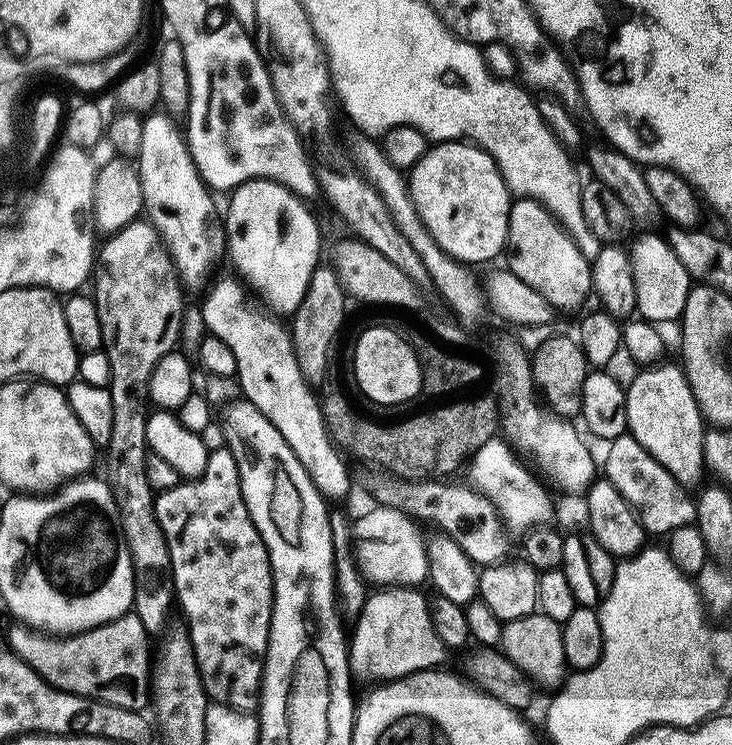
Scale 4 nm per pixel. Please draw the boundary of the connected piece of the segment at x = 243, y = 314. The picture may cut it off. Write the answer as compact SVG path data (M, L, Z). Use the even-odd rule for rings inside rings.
M239 279L224 280L208 297L204 300L204 324L208 327L207 331L213 336L217 336L230 350L236 359L236 376L240 380L240 388L243 399L250 401L254 407L262 413L269 422L286 438L290 450L302 462L310 482L325 501L344 500L348 496L348 491L352 488L352 476L348 473L348 468L344 465L342 457L336 453L334 442L330 437L328 425L324 423L324 414L322 404L319 399L312 397L310 386L305 380L304 375L300 373L300 367L296 361L296 353L292 350L292 338L287 327L284 328L271 315L263 316L260 312L255 312L248 305L248 300L244 297L246 288Z

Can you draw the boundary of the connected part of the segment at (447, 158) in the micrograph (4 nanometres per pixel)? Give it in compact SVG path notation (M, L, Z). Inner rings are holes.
M440 142L435 146L429 147L427 154L412 167L410 175L407 177L408 193L412 196L414 206L418 210L418 214L422 218L422 222L426 226L426 230L430 230L430 234L438 242L438 246L442 246L442 250L447 252L449 256L453 256L455 260L463 262L465 265L480 264L483 260L492 260L496 255L505 251L508 242L508 210L510 207L510 193L507 184L504 183L502 174L498 170L498 166L492 161L492 155L485 152L483 148L476 147L471 142Z

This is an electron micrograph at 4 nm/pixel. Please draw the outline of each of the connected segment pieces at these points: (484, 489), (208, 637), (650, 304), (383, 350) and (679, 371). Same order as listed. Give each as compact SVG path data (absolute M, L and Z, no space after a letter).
M498 436L492 437L470 458L469 466L469 485L491 502L501 521L501 525L511 537L512 535L517 536L517 538L523 537L533 528L543 527L553 521L555 505L553 497L550 498L548 494L549 489L535 476L535 473L529 467L526 467L517 458L511 449L511 445L506 440Z
M225 446L209 451L203 476L178 483L170 490L159 493L156 517L168 547L168 563L172 572L170 584L188 619L186 629L192 640L203 689L213 701L229 704L245 714L255 713L272 625L272 564L260 531L248 513L238 466L231 450Z
M654 234L638 236L635 237L637 240L629 251L634 274L637 313L655 324L677 321L685 310L686 298L692 287L691 276L664 238L662 240Z
M392 328L366 329L356 340L352 368L356 371L356 384L361 394L376 404L404 404L421 395L422 374L416 351Z
M669 362L663 363L661 366L648 366L643 370L640 370L640 373L637 374L636 377L632 380L632 385L627 385L626 395L622 401L622 412L628 415L628 428L627 431L633 436L638 443L646 449L646 451L654 457L657 462L659 462L666 471L672 475L673 478L680 483L680 485L686 490L692 490L692 488L699 489L701 487L700 479L703 476L706 476L706 469L704 467L704 433L706 431L706 421L703 416L700 415L700 411L698 410L698 406L694 402L694 394L690 390L690 386L688 385L688 380L684 377L684 369L683 367L677 366L676 368L672 364L668 364Z

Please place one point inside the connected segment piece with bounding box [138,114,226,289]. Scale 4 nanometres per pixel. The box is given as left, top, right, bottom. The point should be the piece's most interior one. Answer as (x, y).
(179, 203)

